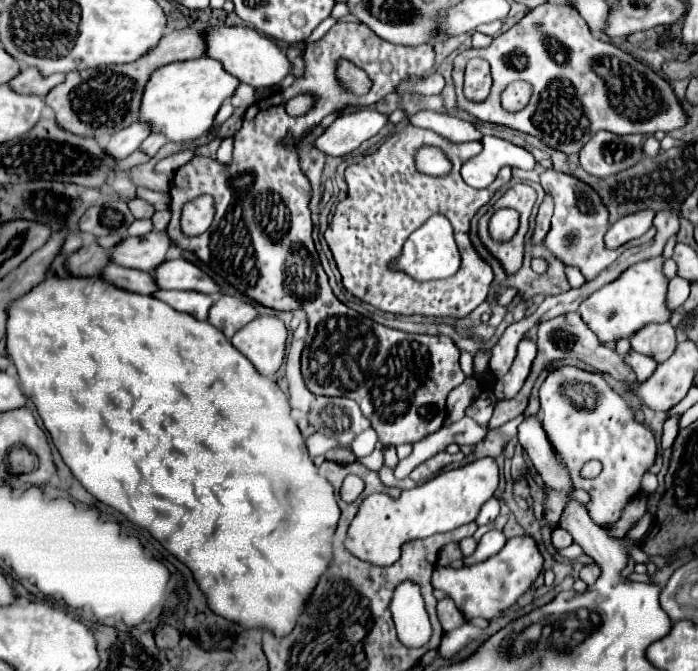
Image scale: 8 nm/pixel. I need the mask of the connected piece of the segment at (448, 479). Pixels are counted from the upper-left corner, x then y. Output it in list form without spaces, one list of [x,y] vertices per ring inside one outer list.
[[[482,457],[464,467],[440,473],[430,481],[402,491],[398,499],[390,499],[384,493],[368,495],[352,519],[344,547],[360,561],[368,561],[370,565],[386,567],[400,559],[400,549],[406,541],[424,539],[428,535],[446,533],[458,529],[466,523],[472,523],[482,505],[494,495],[500,479],[500,469],[492,457]]]

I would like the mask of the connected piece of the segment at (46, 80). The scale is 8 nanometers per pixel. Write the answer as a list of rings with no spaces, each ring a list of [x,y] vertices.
[[[26,67],[12,83],[10,87],[18,93],[34,93],[34,95],[40,95],[40,97],[46,97],[50,89],[54,89],[60,81],[64,81],[64,73],[56,73],[56,75],[50,75],[50,77],[44,77],[38,69],[30,69]]]

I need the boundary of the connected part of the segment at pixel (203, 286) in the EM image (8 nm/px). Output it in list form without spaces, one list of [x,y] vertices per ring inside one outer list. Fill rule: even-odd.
[[[184,257],[164,261],[164,265],[156,269],[156,283],[160,289],[184,289],[208,295],[218,295],[222,291],[222,287],[210,275]]]

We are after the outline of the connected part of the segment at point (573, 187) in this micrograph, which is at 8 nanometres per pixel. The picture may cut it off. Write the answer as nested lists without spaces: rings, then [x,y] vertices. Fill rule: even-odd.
[[[546,171],[540,175],[540,183],[546,193],[550,193],[556,201],[556,209],[552,215],[552,227],[544,239],[544,247],[562,263],[578,267],[586,281],[592,281],[598,273],[602,273],[608,265],[612,265],[620,253],[624,253],[629,247],[648,243],[656,235],[656,227],[648,229],[644,235],[634,239],[618,249],[608,249],[604,245],[604,235],[610,227],[608,223],[608,209],[604,209],[604,203],[600,201],[600,195],[584,181],[580,181],[574,175],[564,175],[560,171]]]

